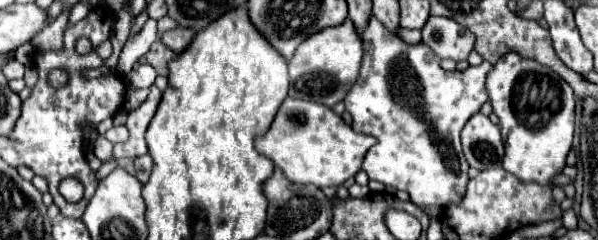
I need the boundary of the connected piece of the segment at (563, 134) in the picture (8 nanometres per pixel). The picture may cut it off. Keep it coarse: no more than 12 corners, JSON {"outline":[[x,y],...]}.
{"outline":[[510,50],[488,72],[502,168],[546,188],[574,136],[568,82]]}

